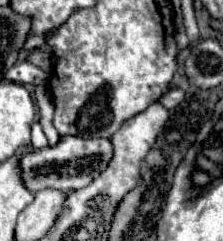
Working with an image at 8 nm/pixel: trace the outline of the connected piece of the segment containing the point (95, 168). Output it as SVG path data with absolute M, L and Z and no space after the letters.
M65 137L59 139L55 147L43 147L35 149L33 153L27 153L21 161L23 167L23 181L25 185L37 193L41 189L53 187L63 193L69 193L73 189L87 187L93 179L97 179L111 161L113 147L109 139L81 139L81 137Z

